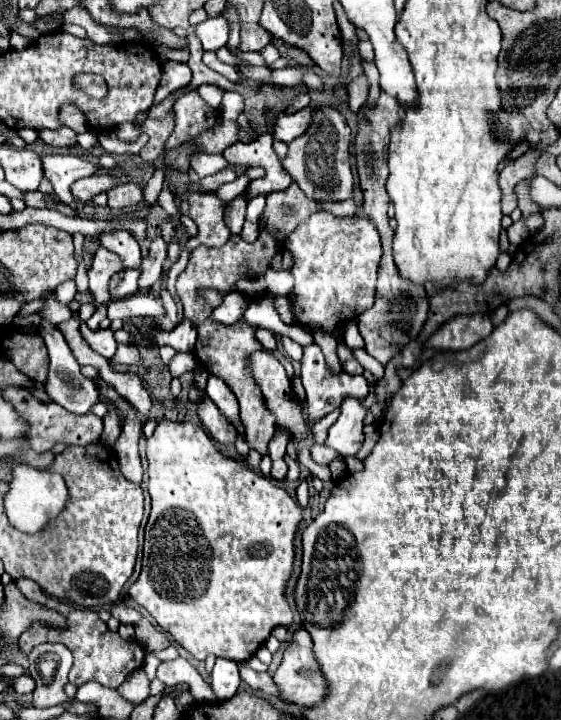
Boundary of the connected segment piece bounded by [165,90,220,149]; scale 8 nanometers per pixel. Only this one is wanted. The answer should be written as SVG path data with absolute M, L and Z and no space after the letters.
M192 90L174 104L175 126L165 148L172 149L198 136L206 128L214 126L220 114L212 112L197 90Z

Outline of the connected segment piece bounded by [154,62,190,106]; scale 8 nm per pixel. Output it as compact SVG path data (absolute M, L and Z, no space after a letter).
M164 62L160 86L154 96L154 106L158 106L170 92L188 85L188 82L190 82L190 69L186 63Z

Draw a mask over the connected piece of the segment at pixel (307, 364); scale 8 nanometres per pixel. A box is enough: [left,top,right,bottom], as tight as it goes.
[300,344,368,422]

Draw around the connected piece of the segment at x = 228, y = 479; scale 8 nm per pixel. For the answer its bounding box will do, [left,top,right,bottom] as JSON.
[130,420,302,662]

